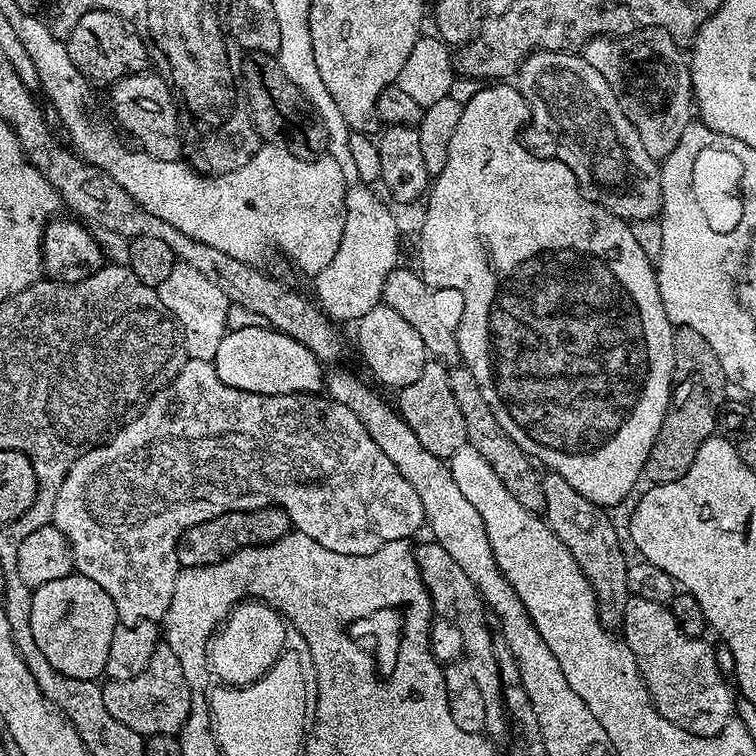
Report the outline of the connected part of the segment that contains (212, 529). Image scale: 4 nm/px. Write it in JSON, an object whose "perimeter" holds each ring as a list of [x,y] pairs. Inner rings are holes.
{"perimeter":[[[275,506],[250,510],[249,512],[218,514],[206,522],[198,522],[198,526],[190,526],[180,535],[176,547],[176,557],[181,568],[210,566],[230,558],[243,548],[278,542],[278,538],[282,538],[291,528],[292,523],[287,512]]]}

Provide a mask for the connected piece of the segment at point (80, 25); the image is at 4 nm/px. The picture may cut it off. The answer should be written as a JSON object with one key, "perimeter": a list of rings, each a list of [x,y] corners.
{"perimeter":[[[94,10],[82,14],[66,37],[70,62],[93,85],[111,86],[124,76],[142,72],[149,67],[150,52],[143,39],[122,19],[106,10]]]}

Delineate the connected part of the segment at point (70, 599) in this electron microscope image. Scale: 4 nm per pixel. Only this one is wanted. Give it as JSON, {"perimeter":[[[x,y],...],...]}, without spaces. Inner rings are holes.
{"perimeter":[[[73,574],[66,578],[58,578],[55,582],[46,582],[46,586],[38,586],[32,594],[30,606],[30,630],[34,630],[34,642],[38,642],[38,650],[62,674],[70,678],[99,681],[104,676],[106,657],[110,655],[110,642],[114,639],[114,630],[118,627],[114,602],[98,582],[90,582],[90,578]]]}

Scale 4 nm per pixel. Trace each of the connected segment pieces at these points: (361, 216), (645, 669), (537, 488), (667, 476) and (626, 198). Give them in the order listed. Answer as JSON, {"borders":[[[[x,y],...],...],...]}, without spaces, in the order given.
{"borders":[[[[354,184],[348,188],[342,242],[334,259],[314,278],[315,297],[332,319],[358,322],[381,303],[386,278],[400,260],[400,232],[395,216],[369,185]]],[[[629,595],[626,602],[622,639],[630,646],[632,659],[640,671],[640,679],[652,696],[652,704],[674,726],[686,730],[695,736],[717,736],[734,718],[734,688],[726,681],[725,673],[720,672],[715,661],[715,647],[707,644],[707,639],[687,636],[678,630],[674,614],[668,604],[650,602],[650,598]]],[[[456,366],[448,368],[450,390],[454,390],[454,399],[462,409],[462,418],[466,418],[468,443],[474,446],[474,450],[478,450],[482,458],[486,458],[488,465],[494,469],[494,474],[502,478],[502,486],[506,486],[506,490],[510,490],[510,494],[514,494],[514,498],[518,498],[518,502],[526,506],[526,510],[539,513],[544,506],[544,495],[540,485],[541,473],[536,473],[537,465],[532,457],[521,450],[518,442],[514,442],[514,438],[510,438],[506,430],[502,430],[498,418],[494,418],[494,410],[490,410],[490,402],[482,398],[482,390],[478,390],[478,382],[474,382],[474,374],[470,374],[470,370],[466,367],[454,367]]],[[[677,327],[672,333],[674,342],[674,374],[672,375],[672,403],[662,422],[662,430],[658,430],[658,438],[654,438],[654,446],[650,450],[650,458],[646,458],[642,476],[649,485],[678,482],[690,466],[694,466],[694,458],[698,450],[716,432],[716,419],[720,409],[726,403],[724,384],[726,377],[722,370],[722,362],[718,362],[718,354],[710,350],[710,342],[698,334],[698,330]]],[[[531,52],[520,63],[518,87],[524,96],[527,111],[532,111],[532,120],[545,132],[552,136],[556,143],[555,159],[562,161],[576,176],[580,190],[602,206],[610,214],[629,222],[634,220],[654,220],[659,217],[662,207],[662,182],[660,181],[660,164],[650,154],[646,154],[646,146],[642,146],[642,138],[638,138],[638,130],[626,118],[622,106],[618,106],[618,98],[614,90],[610,90],[610,82],[586,62],[583,55],[563,52]]]]}

